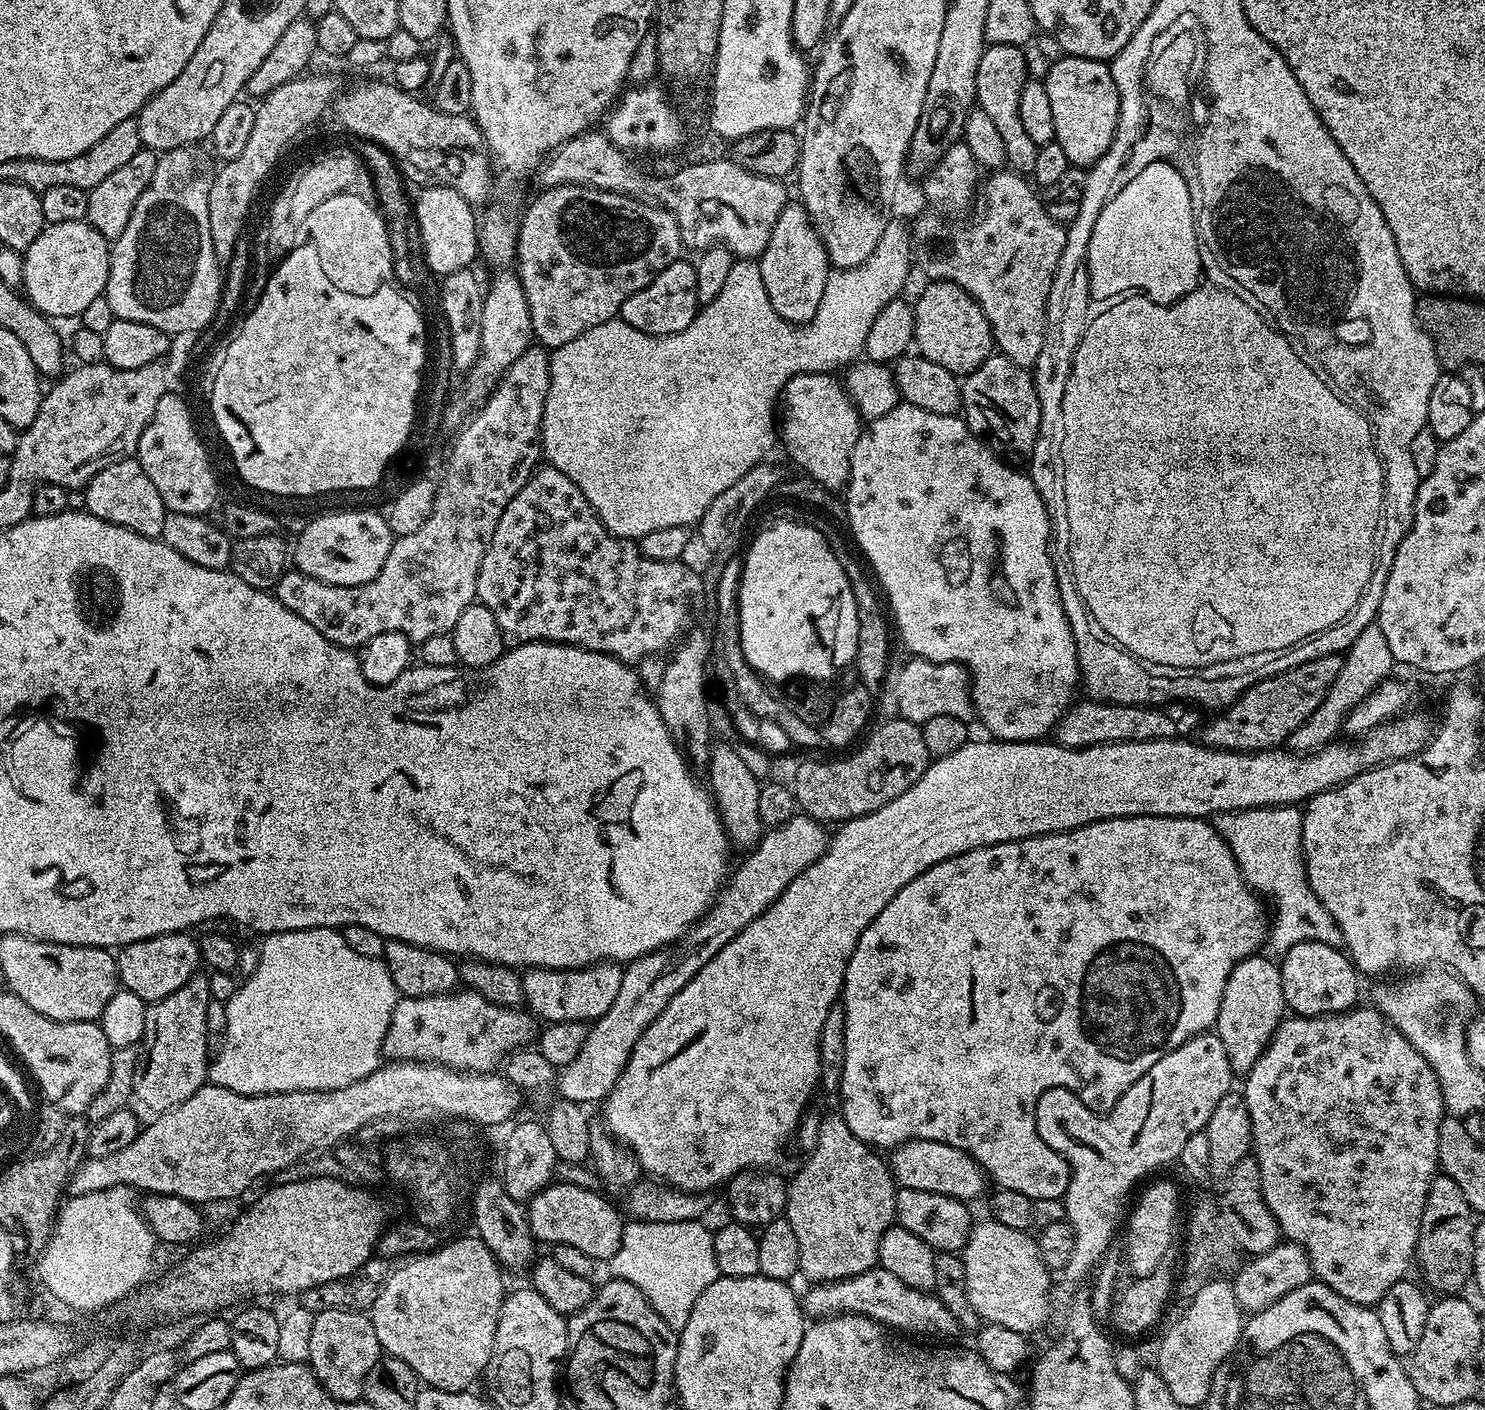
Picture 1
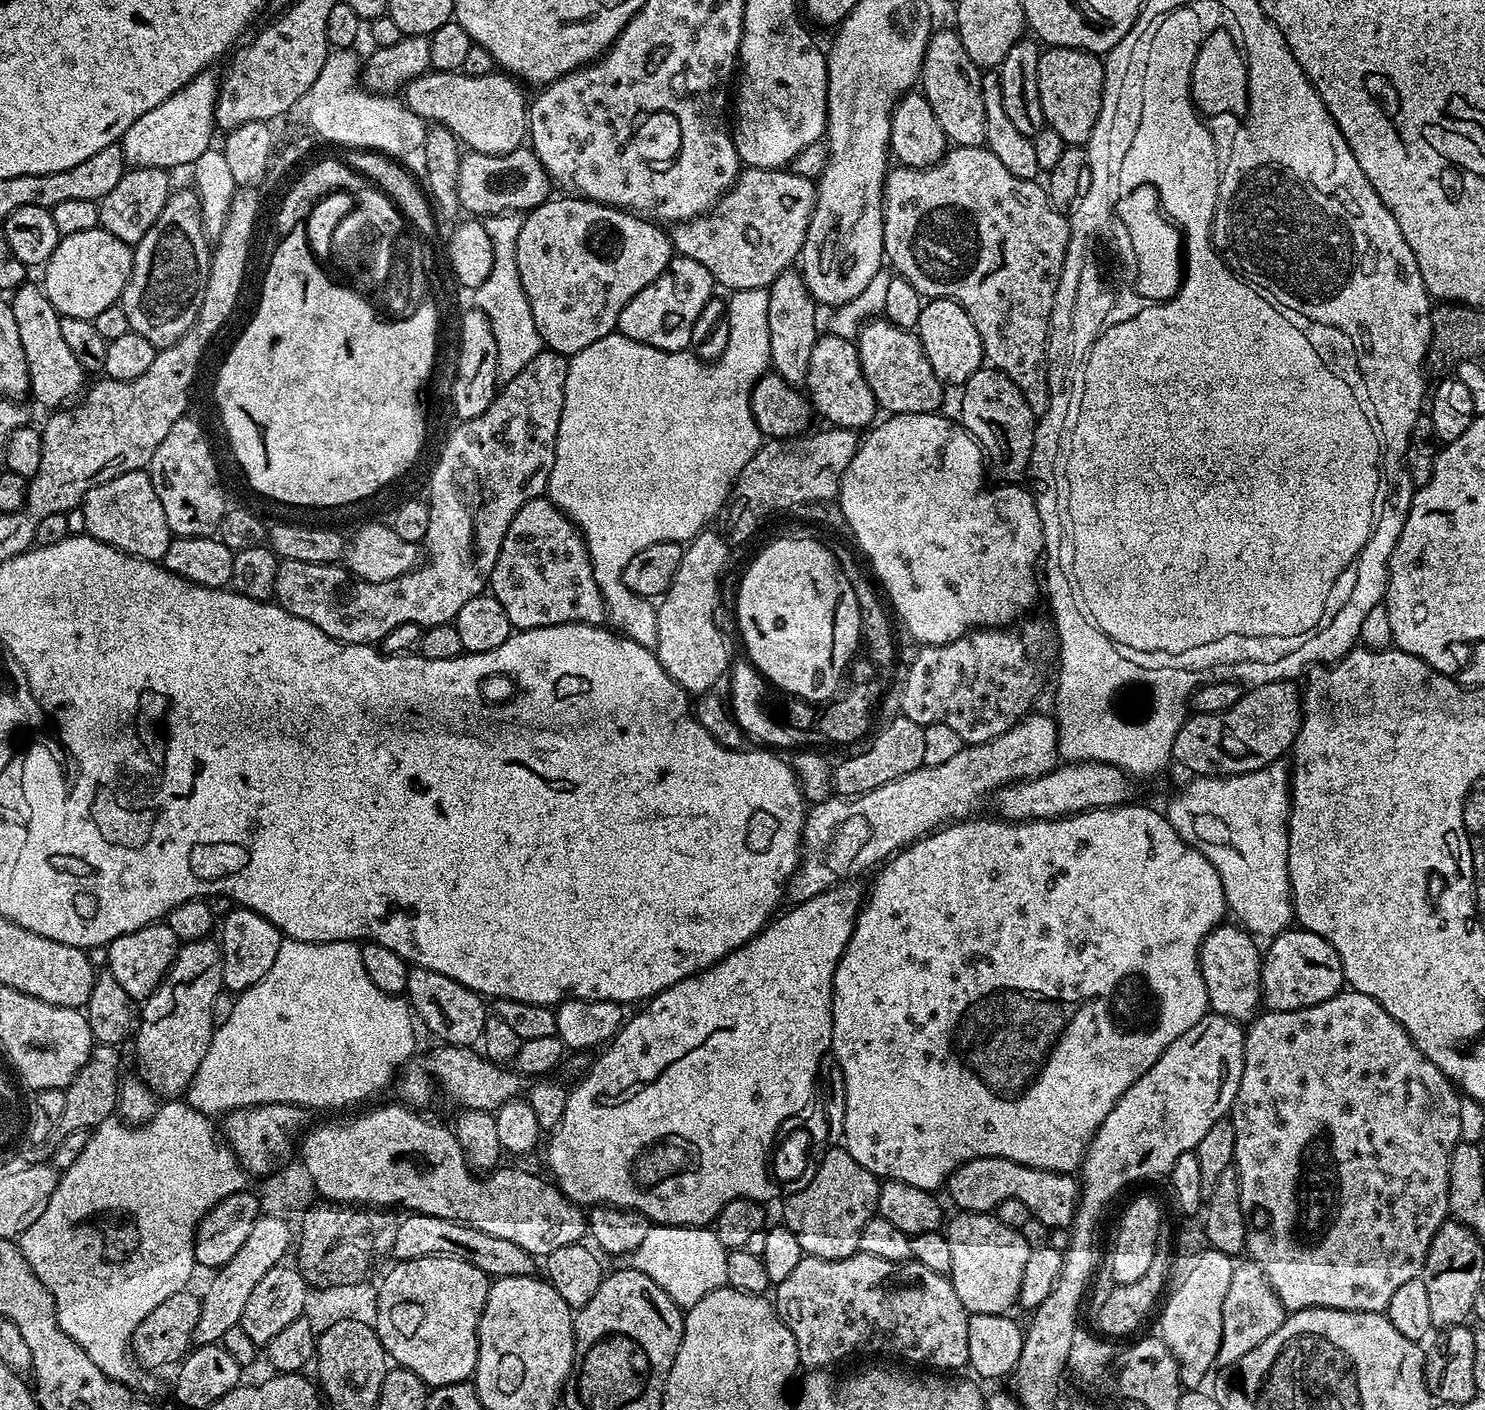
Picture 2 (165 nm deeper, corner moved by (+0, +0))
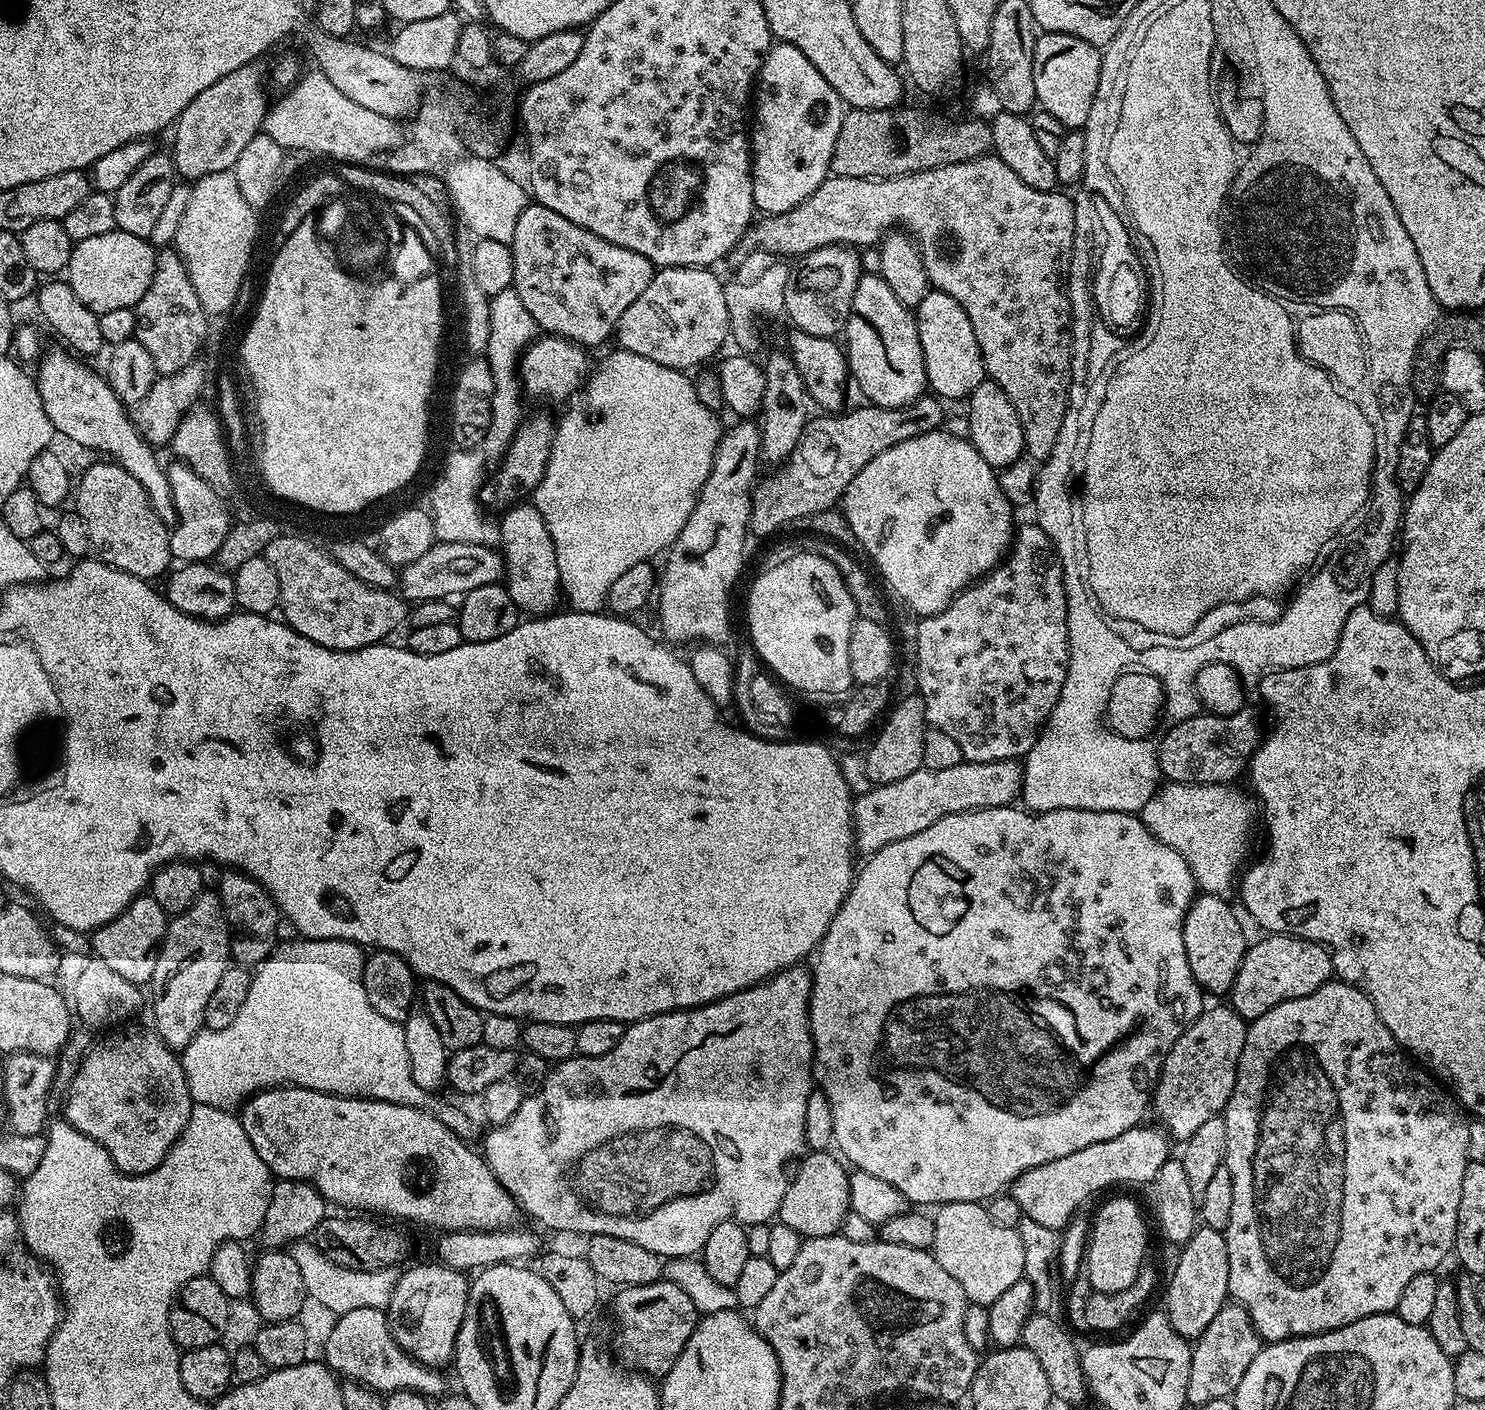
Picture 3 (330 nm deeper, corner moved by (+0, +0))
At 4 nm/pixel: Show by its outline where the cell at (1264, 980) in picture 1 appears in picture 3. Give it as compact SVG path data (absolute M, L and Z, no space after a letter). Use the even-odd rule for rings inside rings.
M1197 895L1182 926L1182 938L1186 942L1186 958L1190 962L1192 977L1205 993L1227 997L1234 986L1234 978L1242 966L1249 941L1244 940L1244 928L1234 909L1223 896Z

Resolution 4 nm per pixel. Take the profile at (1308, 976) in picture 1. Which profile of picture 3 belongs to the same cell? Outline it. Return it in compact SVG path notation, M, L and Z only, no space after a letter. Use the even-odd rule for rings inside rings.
M1268 934L1260 940L1249 943L1242 958L1242 966L1234 978L1230 993L1230 1007L1245 1022L1256 1020L1266 1010L1274 1010L1290 998L1302 998L1314 994L1318 986L1333 979L1332 953L1323 944L1314 940L1303 940L1295 934Z

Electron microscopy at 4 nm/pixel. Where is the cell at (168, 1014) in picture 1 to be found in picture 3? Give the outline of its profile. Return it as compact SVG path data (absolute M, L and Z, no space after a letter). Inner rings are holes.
M205 890L187 910L177 912L169 919L168 932L164 936L164 943L160 945L158 962L154 966L154 974L150 981L153 1020L151 1023L157 1034L168 1043L169 1048L183 1050L202 1031L206 1002L210 1002L210 994L214 994L222 974L230 967L231 960L232 933L228 931L228 918L224 914L224 907L215 891Z

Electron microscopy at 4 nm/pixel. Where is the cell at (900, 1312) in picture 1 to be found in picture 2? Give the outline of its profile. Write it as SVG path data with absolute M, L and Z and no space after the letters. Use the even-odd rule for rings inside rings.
M861 1251L841 1260L804 1256L786 1282L775 1285L774 1292L776 1313L782 1322L786 1322L790 1334L794 1334L800 1363L805 1369L831 1369L831 1364L855 1352L885 1352L888 1356L901 1356L909 1360L912 1366L929 1364L932 1370L963 1369L967 1365L966 1326L970 1314L962 1306L951 1279L934 1274L934 1270L926 1270L926 1266L921 1264L895 1264Z

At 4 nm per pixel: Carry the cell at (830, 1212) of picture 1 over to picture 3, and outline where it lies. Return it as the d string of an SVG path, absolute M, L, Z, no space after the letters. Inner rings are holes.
M809 1151L799 1161L799 1164L801 1163L800 1169L797 1170L796 1176L794 1172L786 1186L786 1194L782 1198L778 1220L779 1223L790 1226L790 1230L798 1230L798 1234L802 1238L837 1235L850 1210L848 1202L850 1198L850 1190L848 1189L850 1172L835 1155L833 1155L834 1157L832 1155L831 1151Z

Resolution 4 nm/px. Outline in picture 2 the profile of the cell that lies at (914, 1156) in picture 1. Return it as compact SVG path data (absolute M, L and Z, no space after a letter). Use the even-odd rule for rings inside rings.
M983 1156L974 1158L952 1171L946 1181L946 1193L957 1204L960 1212L995 1213L1006 1198L1018 1198L1026 1205L1032 1218L1042 1222L1049 1230L1067 1229L1076 1215L1078 1180L1067 1172L1047 1172L1019 1164L1006 1158Z

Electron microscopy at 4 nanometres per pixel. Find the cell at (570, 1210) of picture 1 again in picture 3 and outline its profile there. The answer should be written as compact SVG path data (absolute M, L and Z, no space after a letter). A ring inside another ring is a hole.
M285 1086L283 1088L269 1088L266 1092L257 1092L256 1095L248 1097L239 1109L238 1115L246 1130L246 1138L250 1138L254 1150L258 1150L258 1158L262 1158L262 1162L266 1162L273 1177L282 1180L307 1180L324 1195L325 1201L329 1205L341 1204L344 1207L341 1209L355 1210L360 1214L381 1212L384 1216L397 1216L400 1220L413 1220L416 1224L437 1228L437 1233L440 1234L445 1232L497 1232L503 1228L513 1227L519 1221L516 1219L521 1219L522 1213L516 1204L516 1199L504 1189L502 1182L498 1182L495 1174L488 1169L481 1153L475 1147L459 1140L440 1121L439 1115L435 1111L415 1108L414 1106L402 1106L394 1102L382 1102L381 1100L362 1100L354 1096L331 1096L309 1088Z

